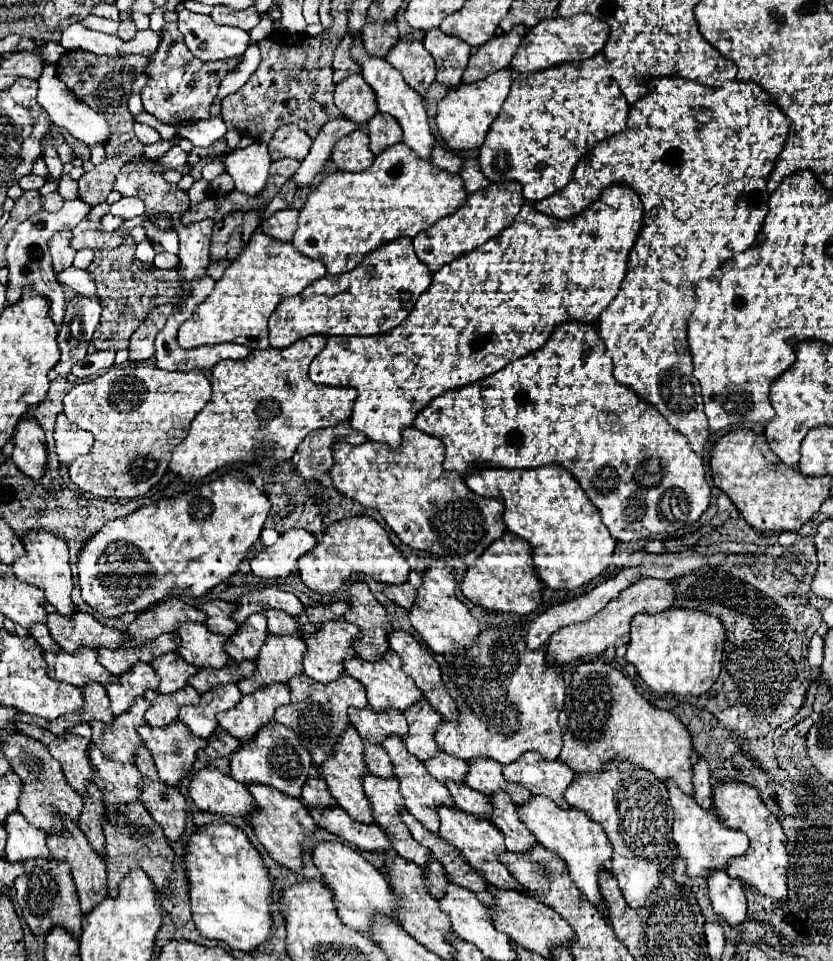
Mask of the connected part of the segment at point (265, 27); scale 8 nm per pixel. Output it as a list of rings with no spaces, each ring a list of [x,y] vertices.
[[[269,10],[265,12],[265,14],[261,14],[261,22],[249,32],[249,36],[251,36],[251,40],[253,42],[259,42],[259,40],[263,40],[263,38],[267,38],[271,32],[273,32],[273,28],[275,28],[275,20],[269,16]]]

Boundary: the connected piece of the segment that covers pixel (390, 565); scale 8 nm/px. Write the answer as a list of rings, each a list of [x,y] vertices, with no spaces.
[[[353,516],[331,524],[323,540],[297,560],[297,570],[307,588],[325,596],[341,592],[353,574],[365,574],[383,584],[405,584],[409,576],[405,556],[391,544],[385,528],[369,516]]]

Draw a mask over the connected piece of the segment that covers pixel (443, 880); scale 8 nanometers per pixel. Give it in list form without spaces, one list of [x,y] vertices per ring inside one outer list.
[[[431,858],[425,872],[427,872],[427,878],[429,878],[429,892],[435,894],[435,898],[443,898],[447,886],[451,884],[451,880],[445,872],[445,866],[439,860]]]

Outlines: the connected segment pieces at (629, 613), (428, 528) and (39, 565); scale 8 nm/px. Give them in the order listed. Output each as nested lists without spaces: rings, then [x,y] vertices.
[[[643,578],[641,582],[635,582],[633,586],[629,586],[629,590],[623,590],[617,598],[613,598],[603,610],[599,610],[589,620],[557,630],[545,644],[545,652],[547,652],[545,660],[549,662],[549,666],[557,666],[559,670],[563,670],[565,666],[571,666],[583,656],[595,658],[603,654],[607,648],[619,648],[629,642],[629,622],[635,614],[641,614],[641,612],[657,614],[661,610],[667,610],[671,602],[673,602],[671,582],[657,582],[655,578]]]
[[[405,428],[401,448],[397,450],[391,450],[389,446],[371,440],[359,446],[335,442],[333,458],[335,464],[329,470],[329,476],[335,488],[347,498],[357,500],[365,508],[377,510],[383,520],[391,526],[391,530],[401,538],[401,542],[415,550],[425,550],[437,556],[451,556],[465,564],[473,564],[489,548],[489,544],[493,544],[505,532],[503,502],[499,498],[483,498],[473,494],[459,474],[445,472],[441,466],[445,458],[445,446],[439,438],[433,438],[431,434],[425,434],[415,428]]]
[[[33,530],[23,538],[25,544],[25,556],[21,556],[17,562],[13,562],[15,576],[31,586],[37,586],[45,592],[45,598],[49,604],[57,608],[61,616],[73,616],[77,612],[77,606],[71,602],[71,590],[73,590],[73,576],[69,568],[69,548],[67,544],[43,530]]]

